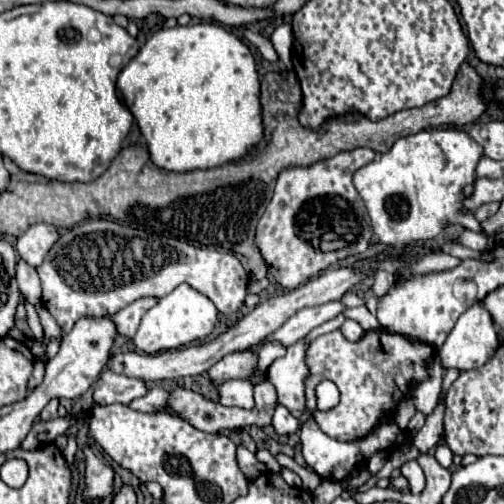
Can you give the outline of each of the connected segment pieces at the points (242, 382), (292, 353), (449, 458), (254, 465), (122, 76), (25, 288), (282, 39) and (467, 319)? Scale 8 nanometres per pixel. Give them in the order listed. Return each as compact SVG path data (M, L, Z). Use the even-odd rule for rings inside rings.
M233 379L225 381L221 387L217 387L219 403L227 407L241 407L241 409L253 409L253 385L247 379Z
M305 339L287 347L287 355L269 365L267 379L275 385L279 403L285 405L295 417L301 415L305 407L305 379L309 377L309 367L305 367L305 351L309 343Z
M441 443L441 445L437 445L437 449L435 449L435 459L439 461L441 467L451 467L451 463L453 463L453 453L449 451L449 447L447 447L445 443Z
M241 445L237 447L237 461L239 461L241 471L247 475L247 479L253 479L253 477L261 475L263 471L267 471L267 467L263 463L259 463L253 453L241 453Z
M217 23L161 29L119 73L117 87L139 123L153 163L165 171L211 169L249 153L263 139L259 77L249 47Z
M19 259L19 263L17 263L17 283L19 283L23 297L29 303L41 305L41 281L39 281L37 269L29 267L23 259Z
M283 23L279 25L273 35L271 35L271 43L275 47L275 51L279 53L281 57L281 63L285 63L287 69L293 69L293 63L291 63L291 47L293 47L293 31L289 27L289 23Z
M475 303L471 309L467 309L457 319L453 331L449 333L445 345L439 351L439 357L441 357L441 365L445 369L449 369L449 367L477 369L477 367L481 367L485 361L489 361L495 355L497 347L499 347L499 341L497 341L497 327L493 323L493 317L489 317L489 313L485 311L483 303Z

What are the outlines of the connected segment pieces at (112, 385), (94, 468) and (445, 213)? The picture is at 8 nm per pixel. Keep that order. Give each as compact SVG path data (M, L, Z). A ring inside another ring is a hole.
M109 369L103 371L93 385L93 399L99 405L113 405L113 403L125 403L129 405L133 399L145 395L147 387L141 379L125 377L111 373Z
M89 445L83 447L85 453L85 461L87 461L87 469L85 469L85 495L89 499L103 499L105 495L109 495L113 491L113 469L103 465L91 451Z
M425 129L415 135L407 135L395 141L389 153L357 169L353 175L353 185L359 191L367 213L371 217L373 233L383 245L407 245L417 239L435 239L445 225L457 223L461 219L461 187L475 181L475 167L483 155L483 147L473 141L465 131L459 129Z

